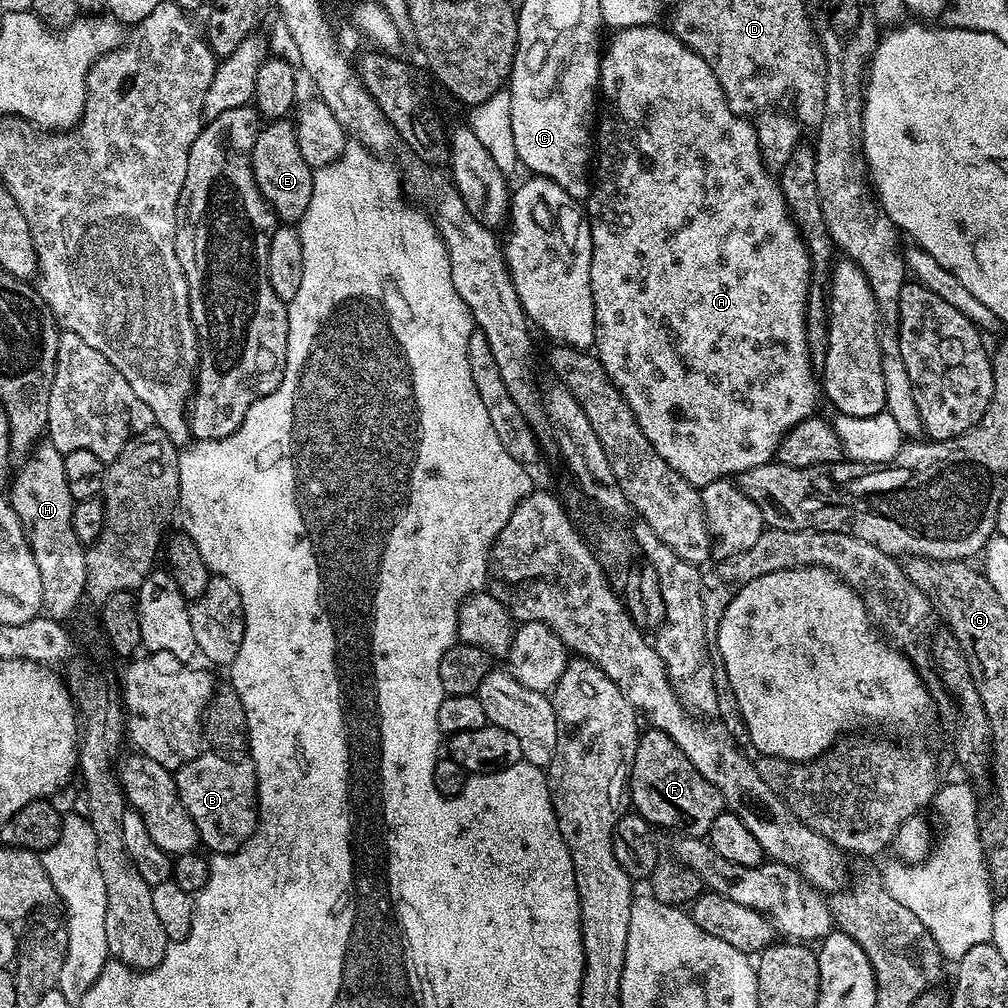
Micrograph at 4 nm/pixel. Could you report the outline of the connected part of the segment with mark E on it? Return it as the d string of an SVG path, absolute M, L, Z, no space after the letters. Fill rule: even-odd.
M291 119L273 120L261 127L252 151L252 169L258 190L264 196L264 201L272 207L277 221L299 225L300 219L306 214L306 206L310 206L314 169L308 165L306 158L302 158L296 125Z

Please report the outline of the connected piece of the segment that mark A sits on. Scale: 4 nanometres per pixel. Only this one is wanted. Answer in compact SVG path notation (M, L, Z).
M649 22L649 23L646 23L646 24L643 24L643 25L642 25L642 26L630 26L630 27L629 27L629 28L622 28L622 29L619 29L619 30L616 30L616 31L613 31L613 32L612 32L612 33L611 33L611 35L612 35L612 41L610 41L610 42L609 42L609 44L608 44L608 41L607 41L607 44L606 44L606 47L605 47L605 48L604 48L604 49L603 49L603 52L602 52L602 55L601 55L601 57L600 57L600 86L599 86L599 89L598 89L598 92L599 92L599 95L600 95L600 96L601 96L601 97L602 97L602 115L601 115L601 116L600 116L600 117L599 117L599 120L598 120L598 160L599 160L599 156L600 156L600 189L598 189L598 190L597 190L597 192L596 192L596 189L595 189L595 192L594 192L594 200L595 200L595 196L596 196L596 200L597 200L597 204L596 204L596 205L594 205L594 206L593 206L593 208L592 208L592 209L591 209L591 208L590 208L590 207L589 207L589 208L588 208L588 209L587 209L587 212L586 212L586 215L587 215L587 217L588 217L588 219L589 219L589 221L590 221L590 223L591 223L591 226L592 226L592 257L591 257L591 258L590 258L590 290L591 290L591 291L592 291L592 297L593 297L593 298L594 298L594 338L595 338L595 339L596 339L596 342L595 342L595 345L594 345L594 355L595 355L595 357L596 357L596 359L597 359L597 360L600 360L600 361L601 361L601 362L602 362L602 366L603 366L603 367L604 367L604 369L605 369L605 370L606 370L606 374L607 374L607 375L608 375L608 376L609 376L609 378L610 378L610 379L612 379L612 381L613 381L613 382L614 382L614 386L618 386L618 390L619 390L619 391L620 391L620 392L621 392L621 393L622 393L622 394L623 394L623 396L624 396L624 397L625 397L625 398L626 398L626 402L627 402L627 403L628 403L628 405L629 405L629 406L630 406L630 410L631 410L631 411L632 411L632 413L633 413L633 414L634 414L634 418L635 418L635 419L636 419L636 421L637 421L637 422L638 422L638 426L639 426L639 427L640 427L640 429L641 429L641 430L642 430L642 434L646 434L646 438L647 438L647 439L648 439L648 441L649 441L649 442L650 442L650 446L654 446L654 450L655 450L655 451L656 451L656 452L657 452L657 453L658 453L658 455L660 455L660 456L661 456L661 457L662 457L662 459L664 459L664 460L665 460L665 462L667 462L667 464L668 464L668 465L669 465L669 466L671 466L671 468L673 468L673 470L675 470L675 472L676 472L676 473L677 473L677 474L678 474L678 475L679 475L679 476L681 476L681 477L682 477L682 478L686 478L686 482L690 482L690 483L691 483L691 484L694 484L694 485L696 485L696 487L697 487L697 488L699 488L699 489L701 489L701 488L705 488L705 486L706 486L706 485L708 485L708 484L709 484L709 483L710 483L710 482L714 482L714 481L715 481L715 480L723 480L723 479L725 479L725 478L732 478L732 477L735 477L735 476L736 476L736 475L737 475L737 474L739 474L739 473L742 473L742 472L745 472L745 471L746 471L746 470L750 470L750 469L751 469L751 468L753 468L753 467L754 467L754 466L762 466L762 465L763 465L763 464L767 464L767 463L769 463L769 461L771 461L771 460L772 460L772 459L773 459L773 457L775 457L775 454L776 454L776 447L778 447L778 445L779 445L779 444L780 444L780 443L781 443L781 442L782 442L782 438L783 438L783 437L784 437L784 435L786 435L786 433L787 433L787 432L788 432L788 431L790 431L790 430L791 430L791 428L793 428L793 427L794 427L794 426L798 426L798 422L802 422L802 421L803 421L803 420L805 420L805 418L807 418L807 417L808 417L808 416L811 416L811 415L813 415L813 413L815 413L815 412L816 412L816 411L817 411L817 409L816 409L816 399L818 399L818 398L819 398L819 399L821 399L821 396L822 396L822 392L821 392L821 389L820 389L820 388L819 388L819 387L818 387L818 376L817 376L817 373L816 373L816 376L815 376L815 374L814 374L814 373L812 373L812 371L814 371L814 365L813 365L813 363L812 363L812 358L811 358L811 356L809 356L809 354L808 354L808 339L807 339L807 338L806 338L806 310L807 310L807 309L808 309L808 287L809 287L809 285L811 285L811 284L812 284L812 283L813 283L813 280L812 280L812 260L811 260L811 259L809 259L809 257L808 257L808 247L806 247L806 246L805 246L805 244L804 244L804 240L803 240L803 238L801 238L801 236L800 236L800 232L799 232L799 231L798 231L798 229L797 229L797 228L796 228L796 223L795 223L795 222L793 222L793 220L792 220L792 215L790 215L790 213L789 213L789 212L788 212L788 203L787 203L787 202L785 202L785 201L784 201L784 190L783 190L783 188L781 188L781 187L780 187L780 185L779 185L779 183L778 183L778 180L777 180L777 177L776 177L776 176L775 176L775 175L773 175L773 173L771 173L771 172L769 172L769 170L768 170L768 168L767 168L767 167L766 167L766 166L765 166L765 165L764 165L764 160L763 160L763 159L762 159L762 157L760 157L760 140L759 140L759 139L758 139L758 137L756 137L756 130L757 130L757 125L756 125L756 124L755 124L755 123L753 123L753 121L752 121L752 120L751 120L751 119L748 119L748 118L745 118L745 117L742 117L742 116L740 116L740 115L739 115L739 114L738 114L738 113L736 113L736 112L735 112L735 111L734 111L734 110L730 110L730 106L729 106L729 105L728 105L728 103L727 103L727 102L726 102L726 94L725 94L725 93L724 93L724 91L723 91L723 90L722 90L722 86L721 86L721 85L720 85L720 83L719 83L719 82L718 82L718 78L716 78L716 77L715 77L715 74L714 74L714 70L712 70L712 69L711 69L711 68L710 68L710 66L709 66L709 65L708 65L708 64L707 64L707 62L705 62L705 61L704 61L704 60L703 60L703 59L702 59L702 58L701 58L701 57L700 57L700 56L699 56L699 54L698 54L698 53L696 53L696 52L695 52L695 51L694 51L694 50L692 50L692 49L690 49L690 48L688 48L688 47L687 47L687 45L685 45L685 44L684 44L684 43L683 43L683 41L681 41L681 40L680 40L680 39L679 39L679 37L677 37L677 36L676 36L676 35L675 35L675 33L673 33L673 32L672 32L672 31L671 31L671 30L669 30L669 29L668 29L668 28L667 28L667 27L664 27L664 28L659 28L659 26L658 26L658 25L659 25L659 23L656 23L656 22Z

